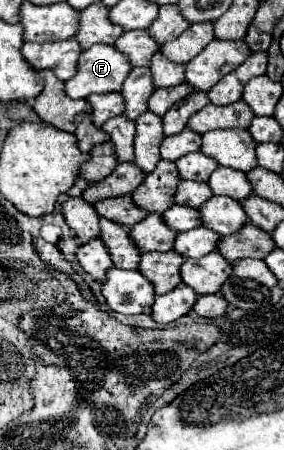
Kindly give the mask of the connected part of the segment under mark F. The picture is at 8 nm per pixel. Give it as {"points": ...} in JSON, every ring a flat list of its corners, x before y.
{"points":[[95,44,81,52,75,76,65,82,65,94,77,100,91,94,119,92,127,72,131,72,131,66,117,48]]}

